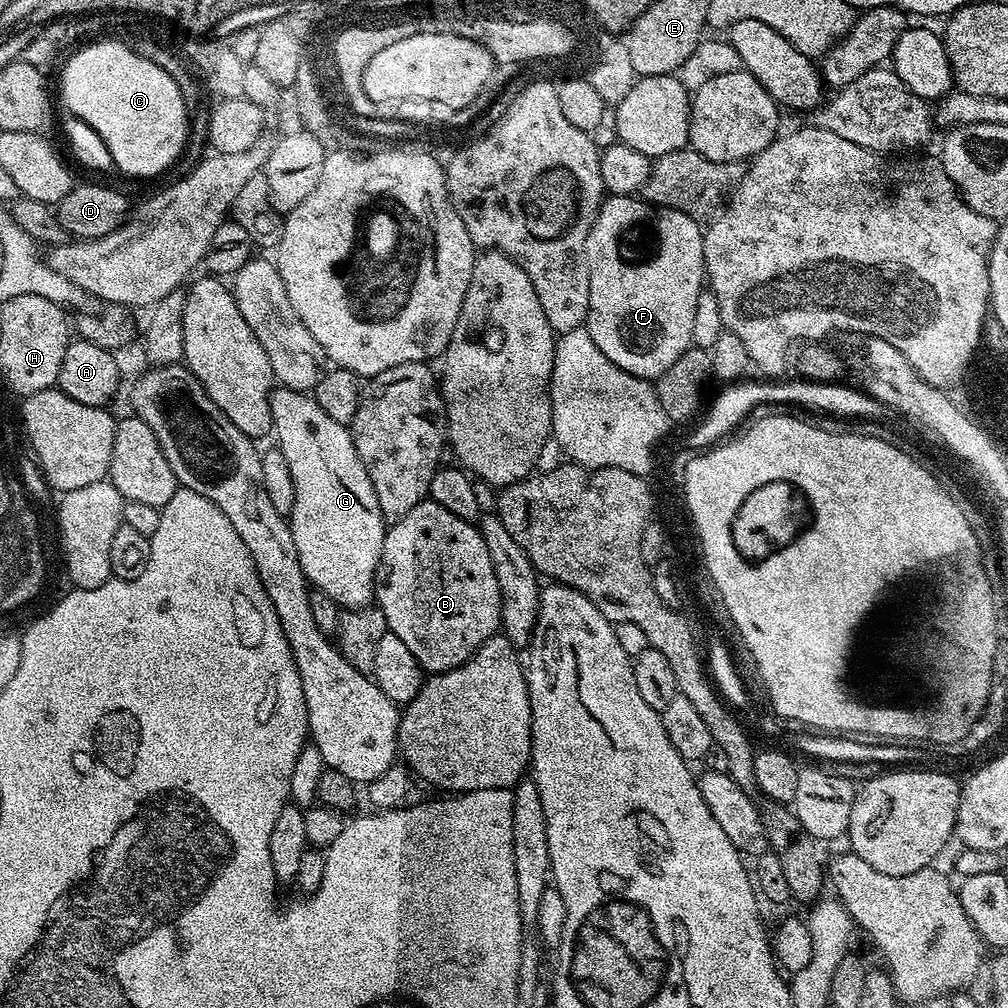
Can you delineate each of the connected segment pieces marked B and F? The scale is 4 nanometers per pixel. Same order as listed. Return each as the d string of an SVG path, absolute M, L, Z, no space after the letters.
M426 498L410 514L406 514L401 520L395 521L384 533L384 545L380 554L380 567L376 570L376 594L375 603L380 609L380 613L386 618L388 631L393 632L398 638L402 638L402 643L410 649L410 654L418 658L420 667L425 673L435 674L438 672L449 672L451 668L456 668L459 664L465 664L471 656L488 641L491 636L497 635L501 627L501 607L498 578L495 577L494 562L491 561L490 552L486 542L483 541L483 534L473 521L458 518L458 514L450 514L441 504L436 504L430 498Z
M640 198L605 199L588 235L589 312L586 329L606 358L649 382L655 381L687 348L693 347L694 310L706 288L704 232L701 225L673 208L657 208Z

